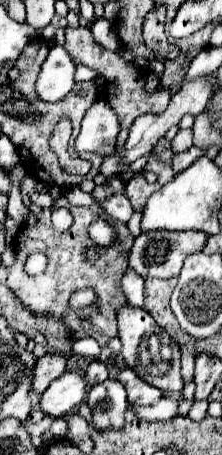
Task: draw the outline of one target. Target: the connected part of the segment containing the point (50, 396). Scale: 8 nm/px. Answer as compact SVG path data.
M67 370L63 376L53 380L53 384L43 392L39 406L45 414L59 418L71 412L75 406L83 404L85 396L87 396L85 378L75 370Z

